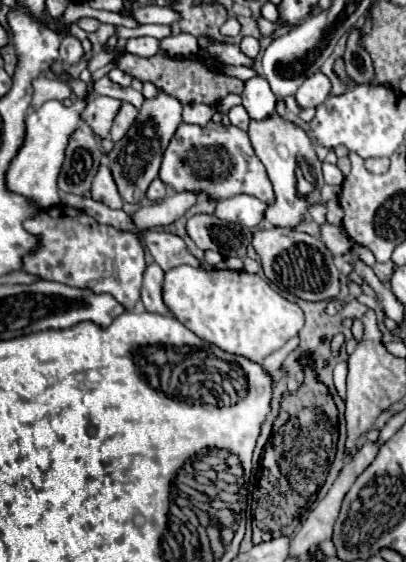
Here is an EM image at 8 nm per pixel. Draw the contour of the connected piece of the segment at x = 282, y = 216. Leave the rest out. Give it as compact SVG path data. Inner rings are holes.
M270 116L266 120L250 120L250 128L248 128L248 136L252 142L252 148L256 152L256 156L262 160L262 164L268 170L268 176L272 180L274 186L274 194L276 200L274 204L268 206L268 212L264 216L264 220L270 226L288 226L288 228L296 228L306 220L308 208L316 202L320 202L320 190L324 186L324 178L322 178L322 168L320 162L316 158L316 152L310 144L310 138L306 136L304 130L300 130L298 126L294 126L292 122L278 118L278 116ZM300 162L306 162L310 166L310 172L314 176L314 190L306 196L302 196L296 188L296 170L300 166Z

